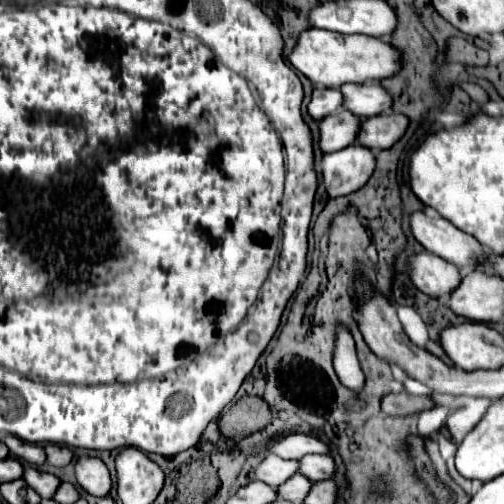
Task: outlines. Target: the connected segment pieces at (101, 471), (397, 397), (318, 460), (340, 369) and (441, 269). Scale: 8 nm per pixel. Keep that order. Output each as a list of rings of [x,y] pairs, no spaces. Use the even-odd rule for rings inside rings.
[[[84,456],[76,462],[78,484],[92,496],[106,496],[112,490],[112,478],[106,464],[100,458]]]
[[[398,392],[398,394],[386,394],[382,398],[382,410],[388,416],[410,416],[414,412],[424,412],[434,406],[438,406],[438,404],[428,394],[414,396],[410,392]]]
[[[306,456],[302,458],[300,462],[300,474],[308,476],[312,482],[318,482],[318,480],[330,480],[334,478],[334,458],[332,456]]]
[[[338,328],[336,352],[334,352],[334,368],[340,382],[350,390],[360,390],[364,386],[364,372],[356,358],[356,348],[350,332],[346,328]]]
[[[428,252],[410,258],[410,278],[418,290],[432,298],[446,298],[462,280],[460,270]]]

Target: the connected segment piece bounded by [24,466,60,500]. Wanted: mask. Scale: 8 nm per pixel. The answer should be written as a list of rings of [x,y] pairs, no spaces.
[[[26,466],[24,470],[24,480],[28,486],[32,486],[44,500],[50,500],[54,496],[54,490],[58,490],[60,480],[54,474],[48,472],[40,472],[32,466]]]

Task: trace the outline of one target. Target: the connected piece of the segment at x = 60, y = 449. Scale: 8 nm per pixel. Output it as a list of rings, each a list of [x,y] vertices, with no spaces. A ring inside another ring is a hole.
[[[46,444],[46,454],[48,454],[48,462],[52,466],[68,466],[72,462],[72,450],[68,446],[60,446],[60,444]]]

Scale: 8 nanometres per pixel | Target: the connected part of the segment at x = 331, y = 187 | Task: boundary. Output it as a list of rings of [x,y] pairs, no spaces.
[[[352,144],[344,150],[326,154],[322,160],[322,176],[330,198],[346,196],[362,188],[374,174],[374,164],[374,152],[362,148],[362,144]]]

